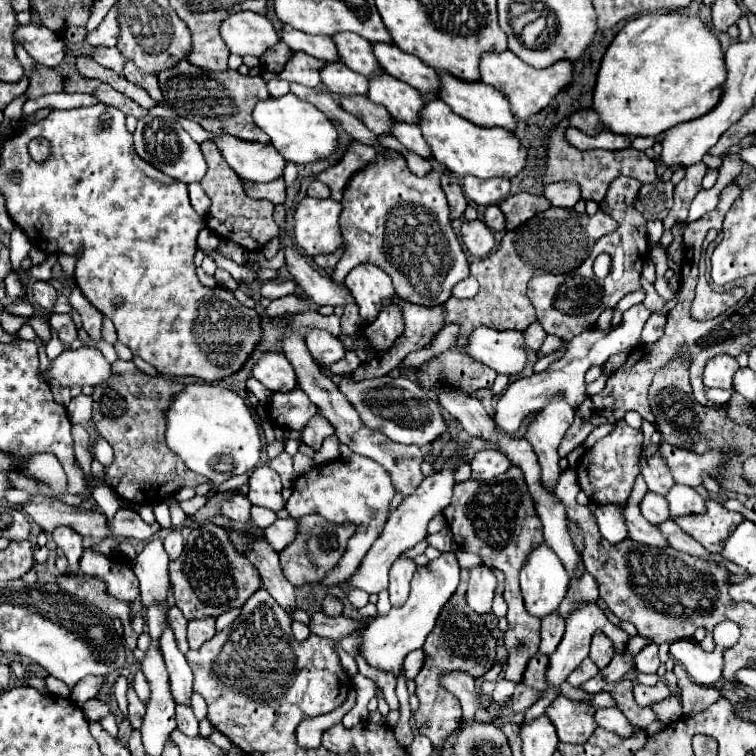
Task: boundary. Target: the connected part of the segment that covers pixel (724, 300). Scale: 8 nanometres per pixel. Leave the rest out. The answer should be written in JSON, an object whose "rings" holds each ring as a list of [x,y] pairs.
{"rings":[[[702,258],[699,263],[699,278],[697,289],[695,289],[695,299],[691,303],[691,317],[697,321],[707,321],[715,319],[721,313],[725,313],[731,305],[735,305],[743,295],[745,287],[735,287],[729,293],[713,293],[705,277],[706,266]]]}

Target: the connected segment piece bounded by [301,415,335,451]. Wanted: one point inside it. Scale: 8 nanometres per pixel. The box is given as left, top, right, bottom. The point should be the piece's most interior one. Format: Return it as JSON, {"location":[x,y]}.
{"location":[316,430]}

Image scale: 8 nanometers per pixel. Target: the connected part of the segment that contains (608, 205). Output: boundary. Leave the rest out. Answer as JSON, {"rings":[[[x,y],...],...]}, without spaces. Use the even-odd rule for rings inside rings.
{"rings":[[[619,177],[609,185],[609,191],[601,201],[601,209],[619,223],[619,229],[615,233],[601,237],[591,257],[579,269],[563,275],[541,275],[529,281],[527,297],[531,299],[537,311],[537,321],[543,325],[543,329],[549,335],[557,335],[559,339],[569,341],[571,337],[587,329],[593,329],[601,311],[613,309],[627,293],[637,291],[641,287],[639,277],[641,277],[643,261],[647,259],[649,253],[649,241],[645,227],[647,221],[643,219],[643,215],[635,211],[637,189],[639,189],[639,181],[631,177]],[[601,251],[611,255],[611,271],[605,279],[597,279],[593,273],[593,261],[597,255],[601,255]]]}

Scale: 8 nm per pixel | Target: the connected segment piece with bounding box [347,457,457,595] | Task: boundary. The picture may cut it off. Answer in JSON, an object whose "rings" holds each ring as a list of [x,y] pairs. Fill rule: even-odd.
{"rings":[[[453,457],[443,471],[431,475],[431,477],[425,477],[425,481],[417,487],[417,491],[413,495],[409,495],[407,499],[403,499],[403,503],[389,515],[389,521],[381,533],[381,537],[373,543],[373,547],[367,551],[365,559],[361,561],[359,569],[353,573],[351,579],[347,579],[347,585],[353,587],[353,589],[361,589],[365,593],[379,593],[383,589],[387,589],[389,585],[389,579],[387,579],[387,571],[391,567],[391,563],[405,551],[405,549],[411,549],[415,543],[423,541],[427,537],[427,523],[433,515],[441,513],[447,503],[451,503],[451,491],[455,487],[455,479],[453,479],[453,473],[455,473],[455,459]]]}

